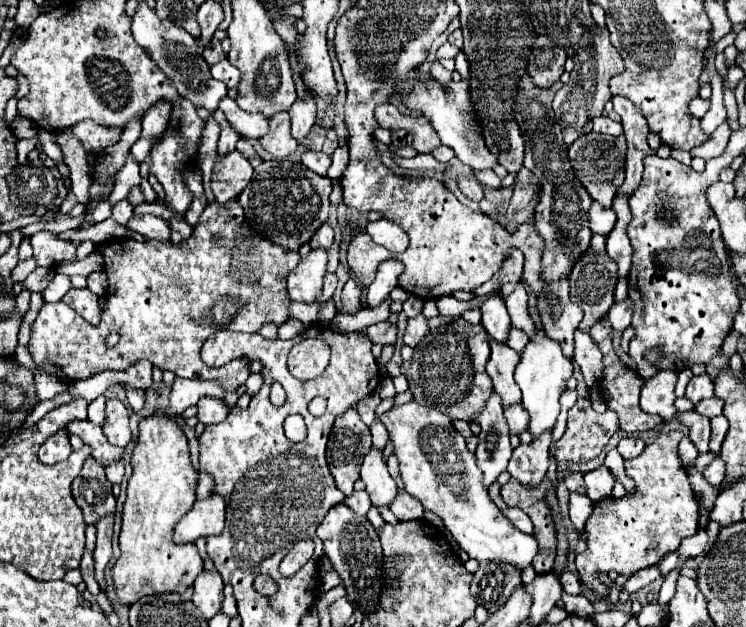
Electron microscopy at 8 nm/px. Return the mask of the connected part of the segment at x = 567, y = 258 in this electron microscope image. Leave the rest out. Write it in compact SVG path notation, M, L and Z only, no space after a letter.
M525 74L519 82L519 92L515 96L515 120L523 130L525 138L525 168L529 168L535 176L539 176L539 202L535 206L535 226L539 234L545 238L543 252L543 280L557 282L567 276L579 256L587 250L591 242L589 230L589 206L591 196L583 190L583 184L577 182L569 158L567 146L563 142L561 126L555 122L555 114L551 110L553 96L559 88L553 84L543 90L531 82L531 76Z

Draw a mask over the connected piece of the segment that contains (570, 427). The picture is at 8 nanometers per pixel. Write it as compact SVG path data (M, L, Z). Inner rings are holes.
M579 398L575 402L575 406L569 410L569 420L567 420L567 430L565 434L551 446L551 456L557 462L559 470L567 470L567 462L589 462L593 458L597 458L601 454L601 450L605 448L605 444L609 442L609 438L617 432L619 428L619 418L607 410L603 414L597 414L591 408L591 402L587 398Z

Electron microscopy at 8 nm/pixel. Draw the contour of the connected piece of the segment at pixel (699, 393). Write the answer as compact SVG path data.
M701 374L701 376L693 376L687 384L687 392L685 396L697 404L703 398L713 398L713 380L709 378L709 374Z

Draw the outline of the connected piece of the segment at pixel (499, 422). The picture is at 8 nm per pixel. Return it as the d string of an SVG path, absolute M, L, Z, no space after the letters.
M491 394L481 414L473 420L481 426L479 446L477 446L477 466L485 474L485 486L497 480L497 476L507 468L511 458L511 444L509 444L509 430L507 420L503 416L503 406L499 402L499 394Z

